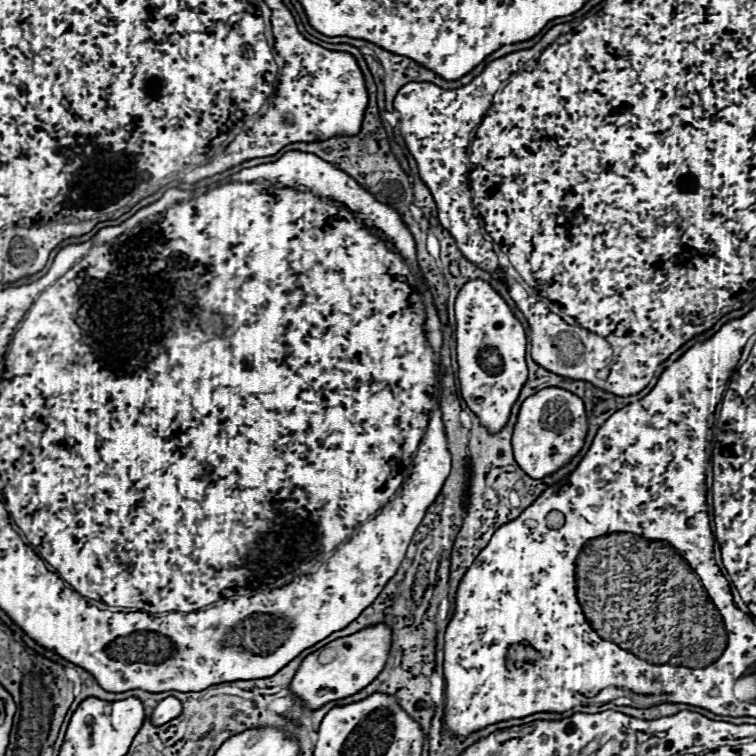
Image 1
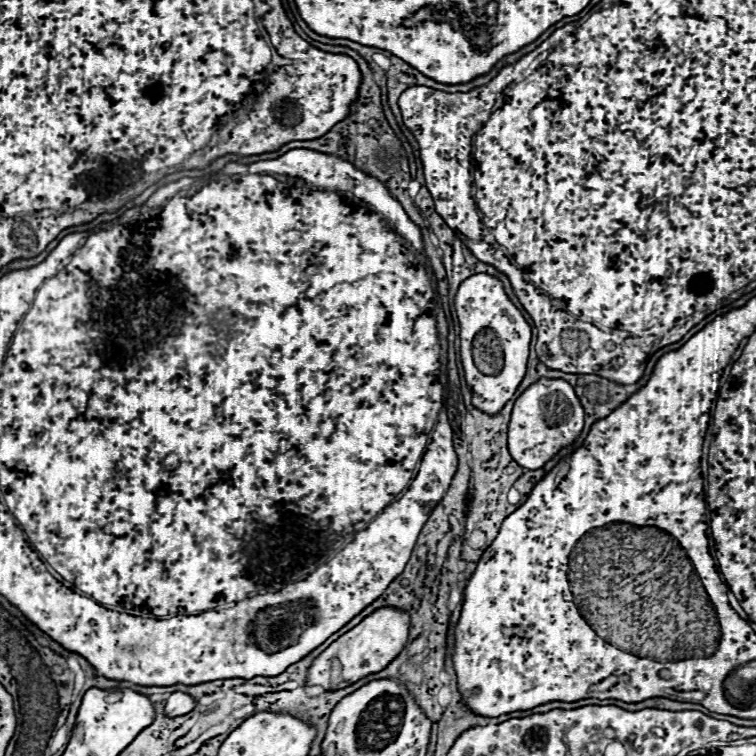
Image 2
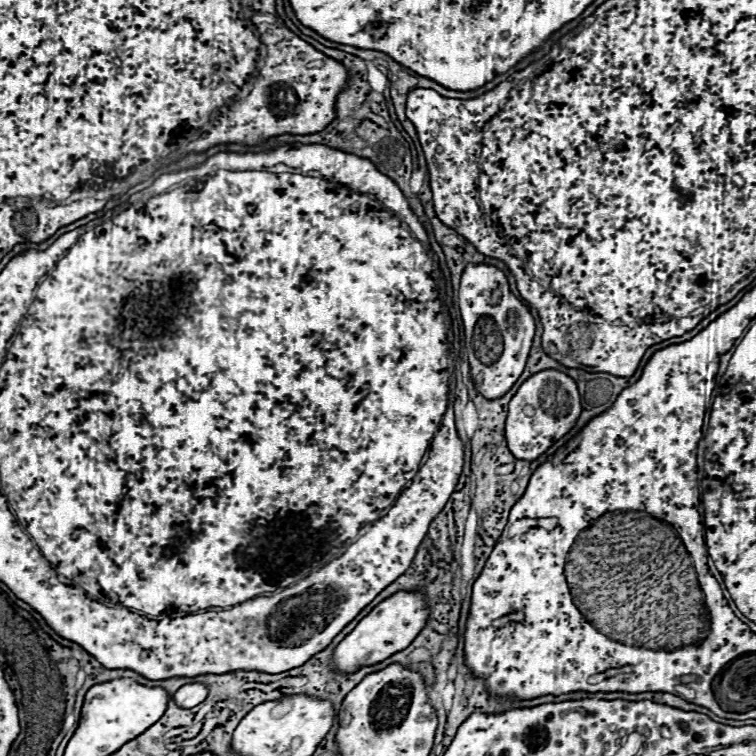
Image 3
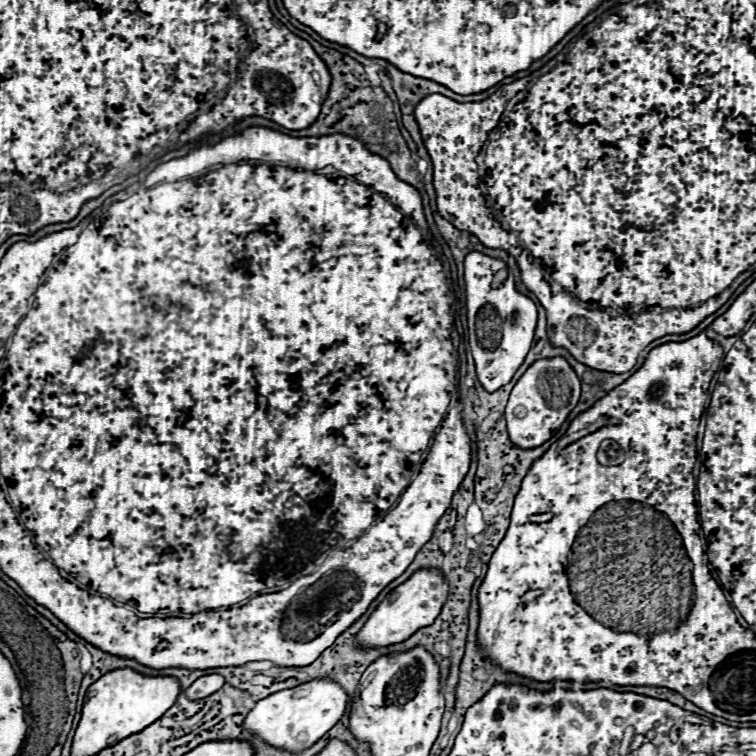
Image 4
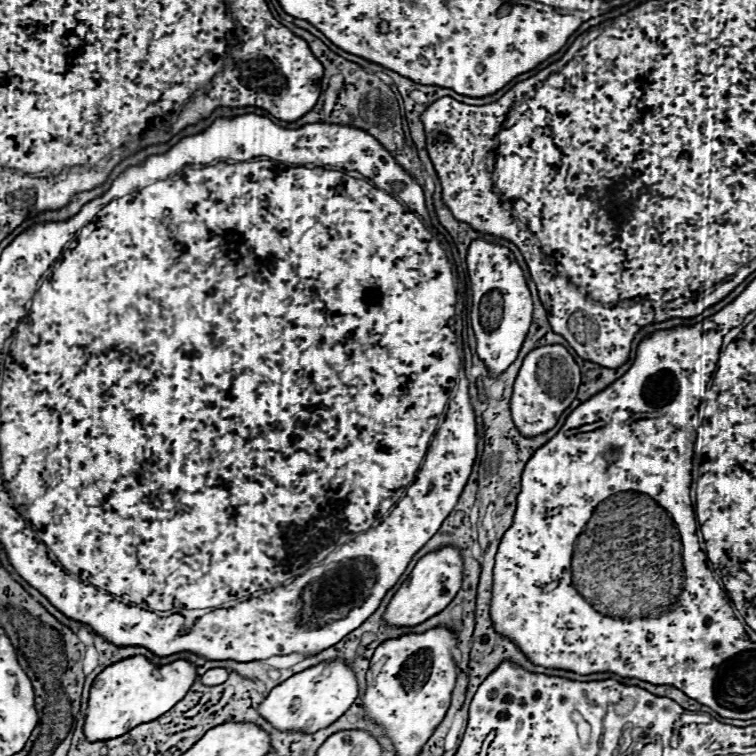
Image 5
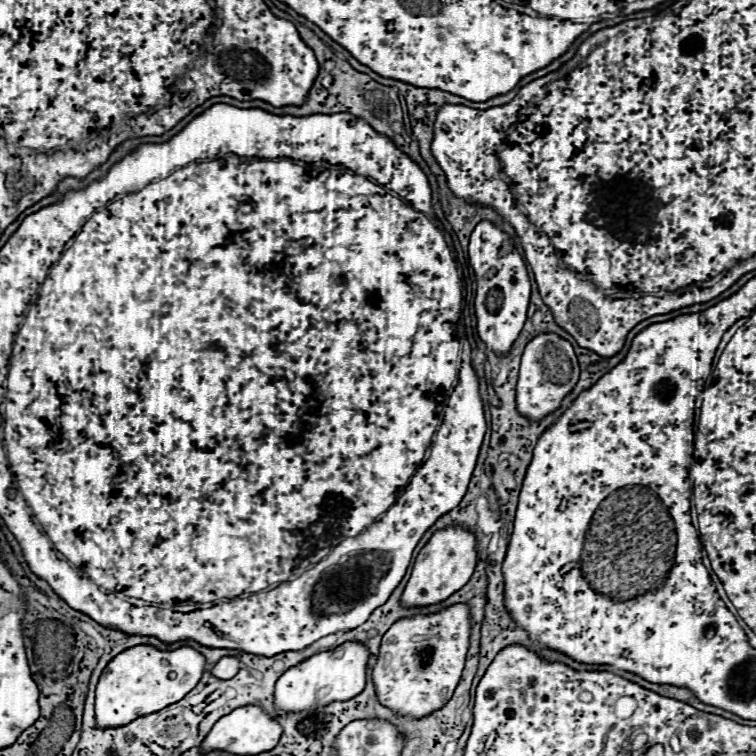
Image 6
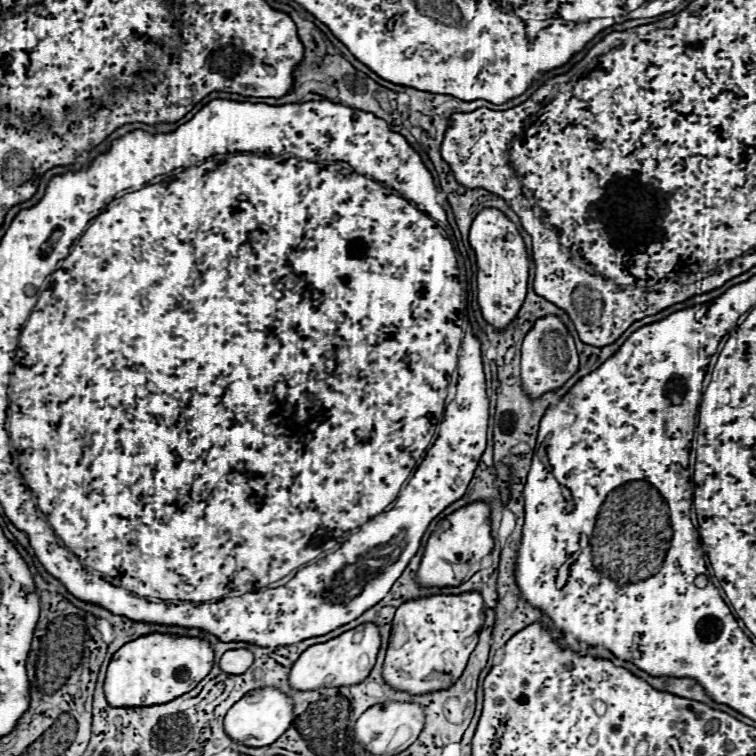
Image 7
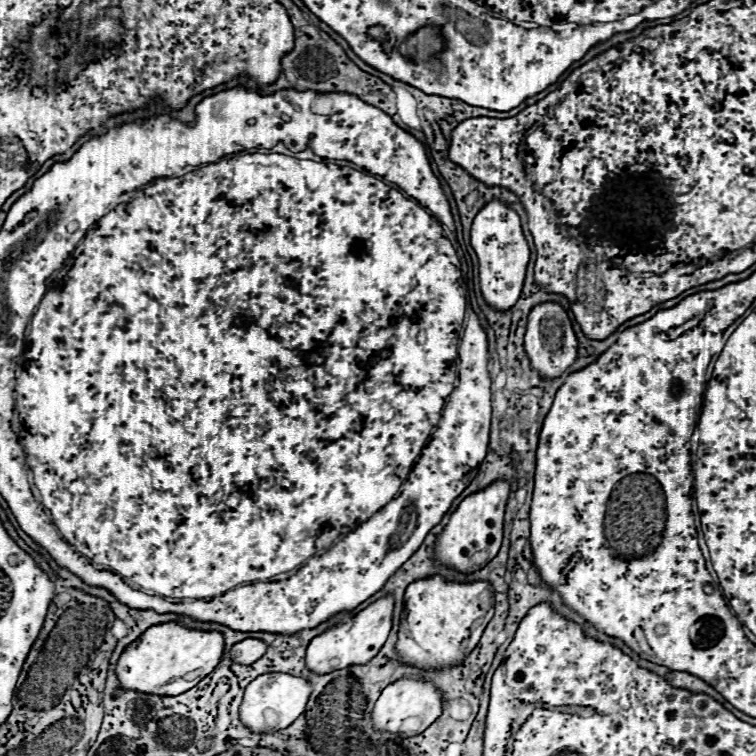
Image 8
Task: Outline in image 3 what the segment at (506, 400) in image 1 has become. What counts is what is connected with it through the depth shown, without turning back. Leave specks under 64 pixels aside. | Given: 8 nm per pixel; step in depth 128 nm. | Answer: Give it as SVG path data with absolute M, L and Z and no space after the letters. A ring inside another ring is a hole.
M468 264L464 274L462 274L462 282L460 282L460 294L458 294L458 304L460 304L460 314L466 326L466 348L468 348L468 358L470 358L470 374L474 380L474 386L478 388L478 392L488 398L488 400L496 400L502 398L518 380L518 376L524 370L530 346L532 346L532 338L534 338L534 316L530 314L528 306L524 306L512 292L508 286L508 278L502 270L498 270L496 266L490 264ZM482 318L492 318L492 324L496 324L496 328L504 334L504 352L502 356L486 366L482 364L476 356L474 350L470 348L470 336L472 330L476 330L476 326L480 324Z

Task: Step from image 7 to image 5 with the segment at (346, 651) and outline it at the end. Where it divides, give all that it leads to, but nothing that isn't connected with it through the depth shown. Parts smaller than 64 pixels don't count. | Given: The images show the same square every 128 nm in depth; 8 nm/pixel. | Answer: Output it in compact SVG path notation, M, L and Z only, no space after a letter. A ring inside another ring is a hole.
M348 660L320 662L312 668L306 668L282 684L274 686L268 698L260 704L258 712L278 730L296 730L304 734L314 734L320 728L330 726L340 718L352 702L358 698L358 680Z

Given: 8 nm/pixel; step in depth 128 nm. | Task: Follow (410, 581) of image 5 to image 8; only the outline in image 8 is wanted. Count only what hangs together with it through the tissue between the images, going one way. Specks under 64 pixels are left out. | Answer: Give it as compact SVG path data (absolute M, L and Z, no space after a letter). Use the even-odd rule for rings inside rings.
M494 480L484 490L478 490L460 502L456 512L450 516L450 522L438 536L436 558L440 560L440 564L450 566L458 572L474 572L496 556L502 544L502 526L508 494L510 484L504 480Z

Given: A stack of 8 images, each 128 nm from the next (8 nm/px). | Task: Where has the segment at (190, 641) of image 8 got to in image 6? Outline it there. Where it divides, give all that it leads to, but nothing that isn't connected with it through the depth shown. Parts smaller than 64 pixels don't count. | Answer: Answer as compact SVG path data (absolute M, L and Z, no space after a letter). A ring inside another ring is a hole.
M150 644L128 648L114 656L104 668L96 686L96 722L100 728L124 726L138 716L158 712L182 700L202 678L206 658L192 646L158 650Z

